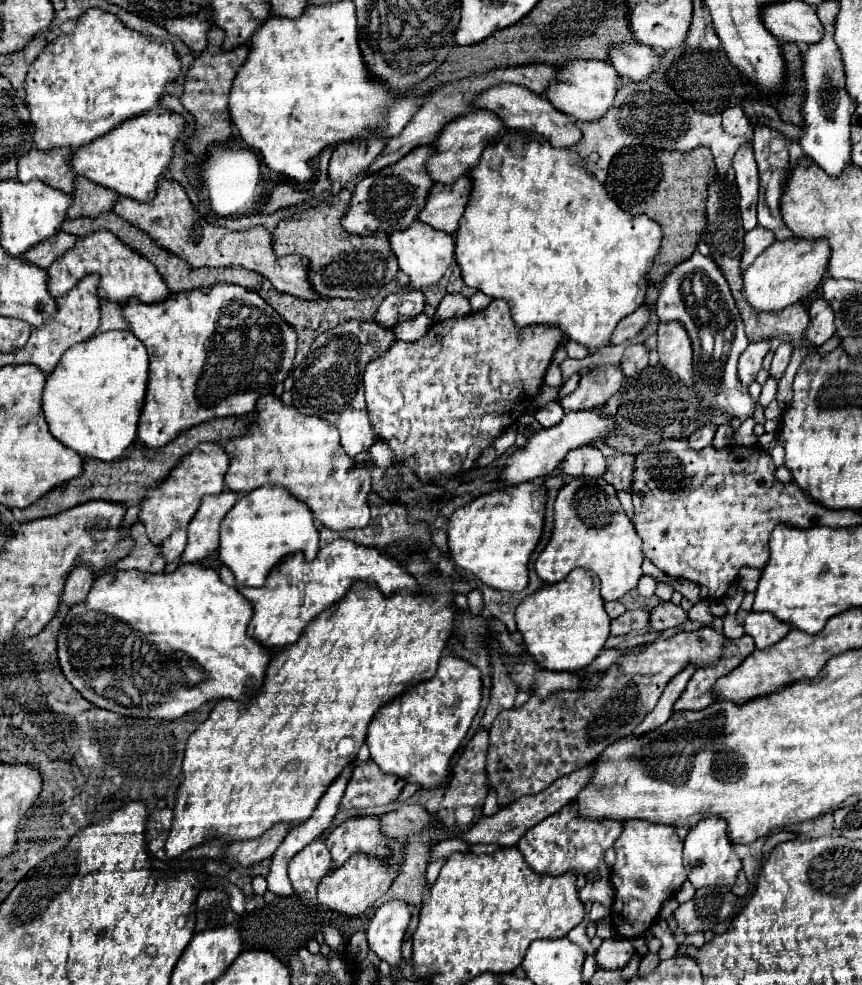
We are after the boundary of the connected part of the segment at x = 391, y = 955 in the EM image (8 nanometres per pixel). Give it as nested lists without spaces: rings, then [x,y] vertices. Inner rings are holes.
[[[393,899],[383,903],[377,913],[373,915],[369,929],[367,929],[367,939],[369,939],[369,949],[379,955],[381,961],[389,963],[389,967],[399,969],[401,967],[401,943],[405,929],[409,925],[409,905],[405,901]]]

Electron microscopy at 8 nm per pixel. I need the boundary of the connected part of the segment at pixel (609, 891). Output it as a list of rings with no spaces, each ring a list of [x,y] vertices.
[[[599,877],[599,879],[591,879],[587,881],[587,885],[579,891],[581,901],[599,901],[603,905],[611,905],[613,897],[615,897],[615,887],[611,885],[611,881],[607,877]]]

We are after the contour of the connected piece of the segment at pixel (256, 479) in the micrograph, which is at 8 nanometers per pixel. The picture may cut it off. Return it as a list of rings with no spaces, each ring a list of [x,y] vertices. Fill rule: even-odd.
[[[273,393],[259,399],[253,415],[253,427],[243,437],[233,437],[225,445],[229,455],[229,469],[225,473],[227,489],[245,495],[263,483],[277,483],[307,503],[313,517],[333,531],[367,527],[371,473],[367,467],[357,467],[341,449],[339,433],[331,423],[299,413]]]

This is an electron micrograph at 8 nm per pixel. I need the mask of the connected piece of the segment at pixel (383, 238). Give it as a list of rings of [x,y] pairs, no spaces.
[[[341,189],[341,193],[337,195],[329,195],[325,197],[317,207],[295,213],[289,219],[283,219],[275,231],[273,231],[273,249],[277,255],[291,255],[297,253],[301,257],[309,259],[309,285],[311,289],[315,289],[323,299],[353,299],[353,301],[363,301],[369,297],[375,297],[379,293],[379,289],[383,289],[391,279],[395,279],[399,267],[395,261],[395,255],[391,253],[391,245],[387,239],[387,233],[373,233],[367,237],[359,237],[359,235],[351,235],[341,227],[341,217],[347,211],[347,205],[351,201],[351,191],[349,189]]]

